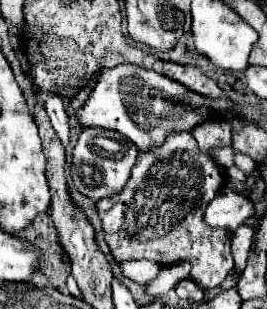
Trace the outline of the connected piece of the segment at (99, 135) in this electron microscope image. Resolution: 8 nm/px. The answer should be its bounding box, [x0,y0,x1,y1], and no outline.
[72,128,138,200]

